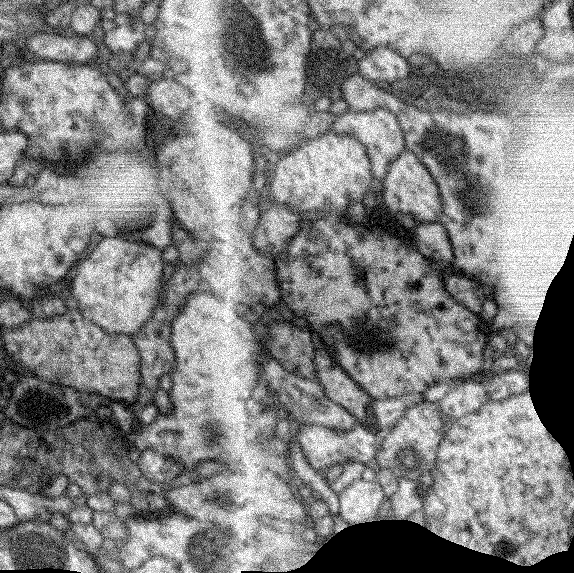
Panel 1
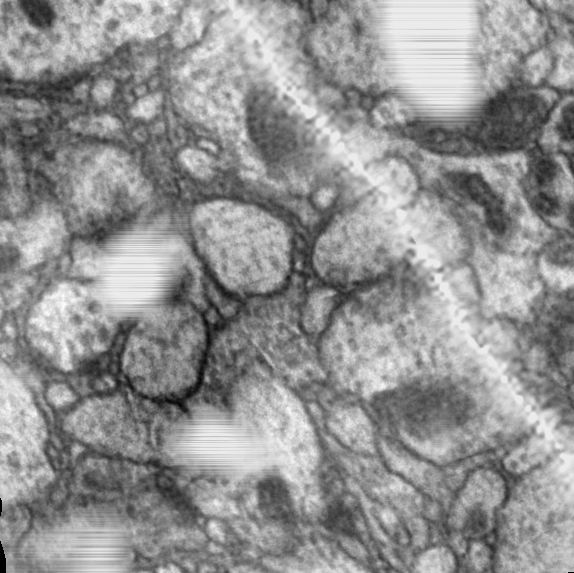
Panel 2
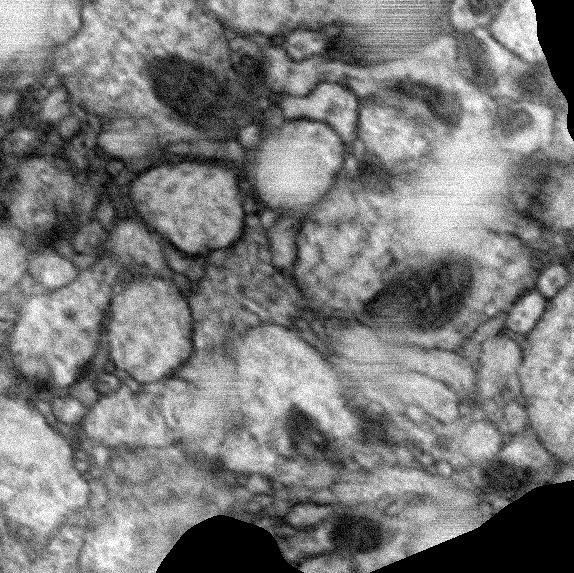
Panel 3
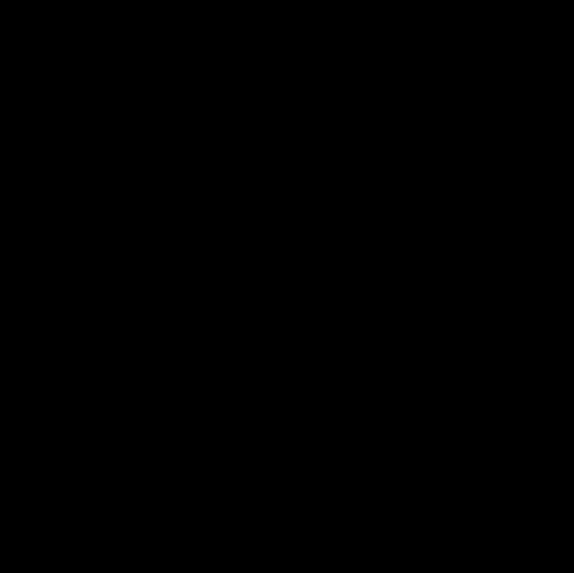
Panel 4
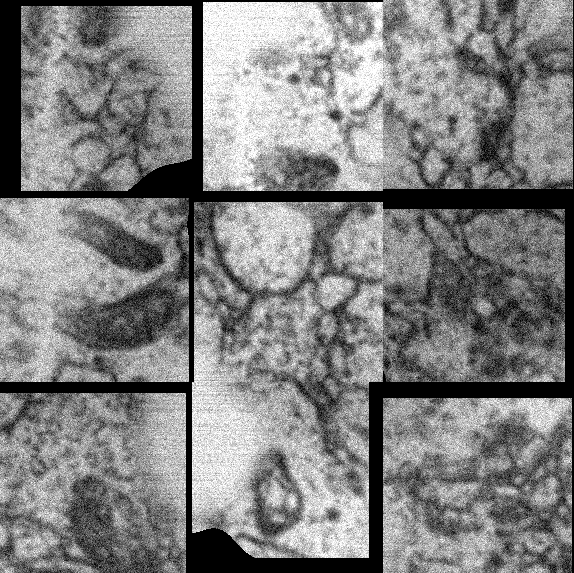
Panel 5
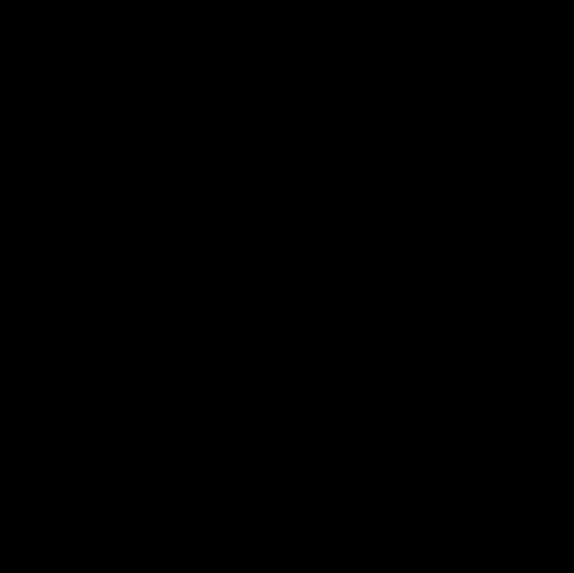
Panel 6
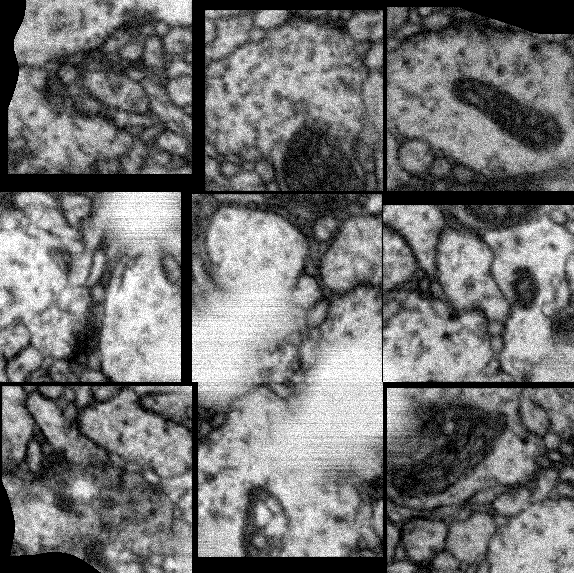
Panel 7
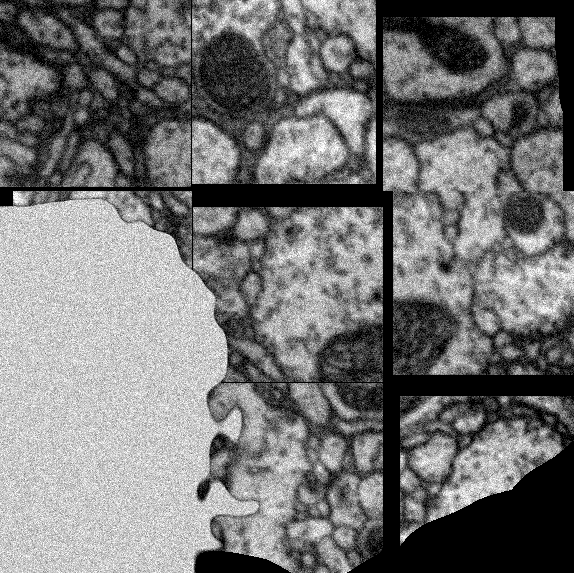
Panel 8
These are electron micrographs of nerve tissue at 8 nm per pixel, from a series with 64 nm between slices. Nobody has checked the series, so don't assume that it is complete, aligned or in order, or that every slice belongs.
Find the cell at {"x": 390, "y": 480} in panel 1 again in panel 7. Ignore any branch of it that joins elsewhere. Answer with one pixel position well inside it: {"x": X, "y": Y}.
{"x": 445, "y": 561}

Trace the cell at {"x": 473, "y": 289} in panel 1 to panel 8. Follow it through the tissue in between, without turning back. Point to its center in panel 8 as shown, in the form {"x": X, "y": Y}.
{"x": 488, "y": 322}

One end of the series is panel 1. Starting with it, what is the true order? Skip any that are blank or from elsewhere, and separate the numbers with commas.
1, 2, 3, 5, 7, 8

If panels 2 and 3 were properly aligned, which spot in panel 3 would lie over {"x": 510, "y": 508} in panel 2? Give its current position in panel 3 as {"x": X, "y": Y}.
{"x": 528, "y": 365}

